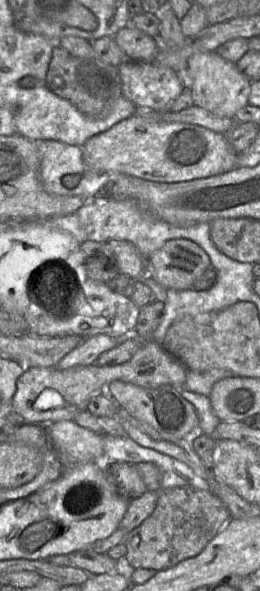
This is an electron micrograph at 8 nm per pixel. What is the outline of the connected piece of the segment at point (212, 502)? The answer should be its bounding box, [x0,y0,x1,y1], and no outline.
[125,487,231,571]

